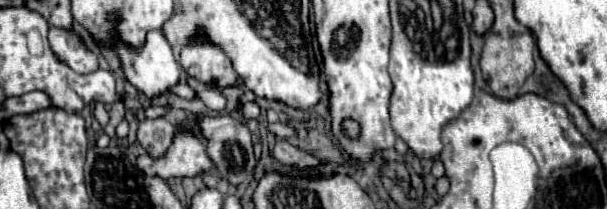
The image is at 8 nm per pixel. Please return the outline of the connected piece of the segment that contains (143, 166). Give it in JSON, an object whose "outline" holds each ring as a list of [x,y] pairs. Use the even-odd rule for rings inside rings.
{"outline":[[[187,130],[175,134],[173,146],[161,160],[151,158],[147,154],[139,156],[137,168],[147,176],[183,178],[213,170],[213,162],[205,152],[205,140],[195,130]]]}

